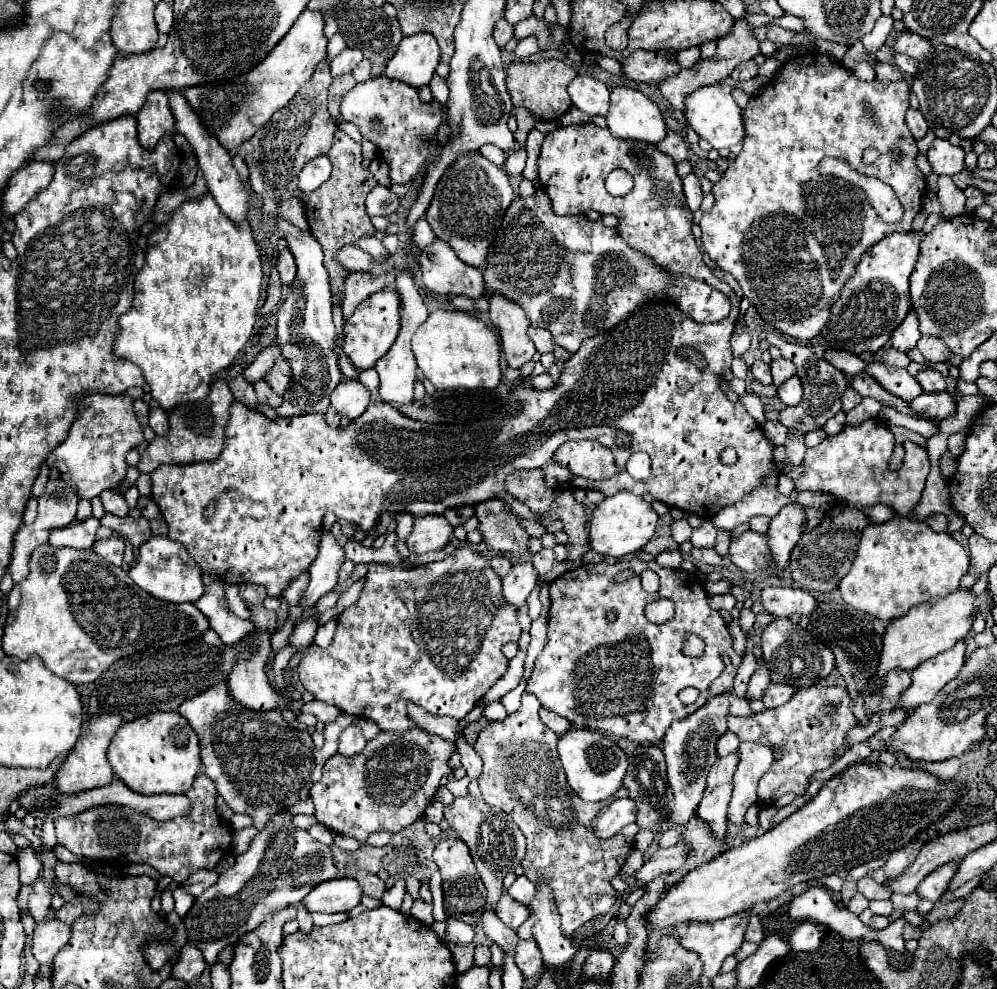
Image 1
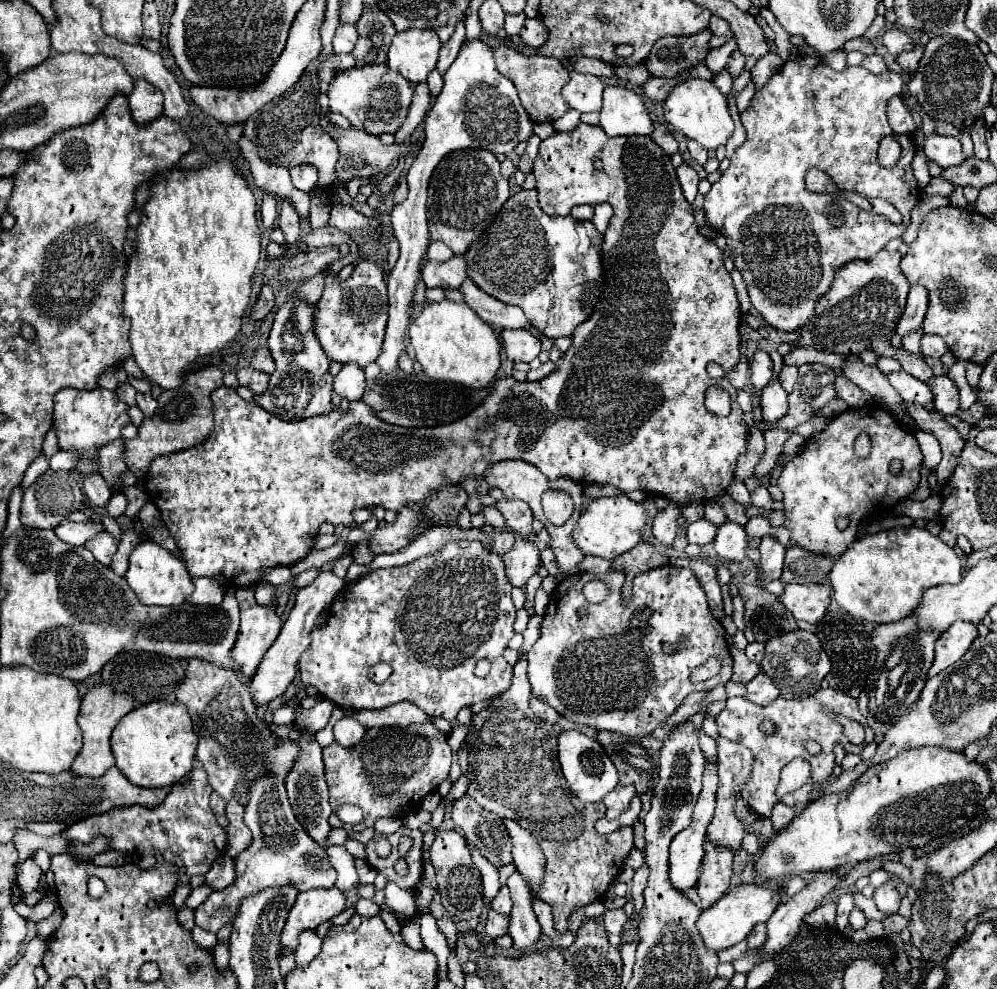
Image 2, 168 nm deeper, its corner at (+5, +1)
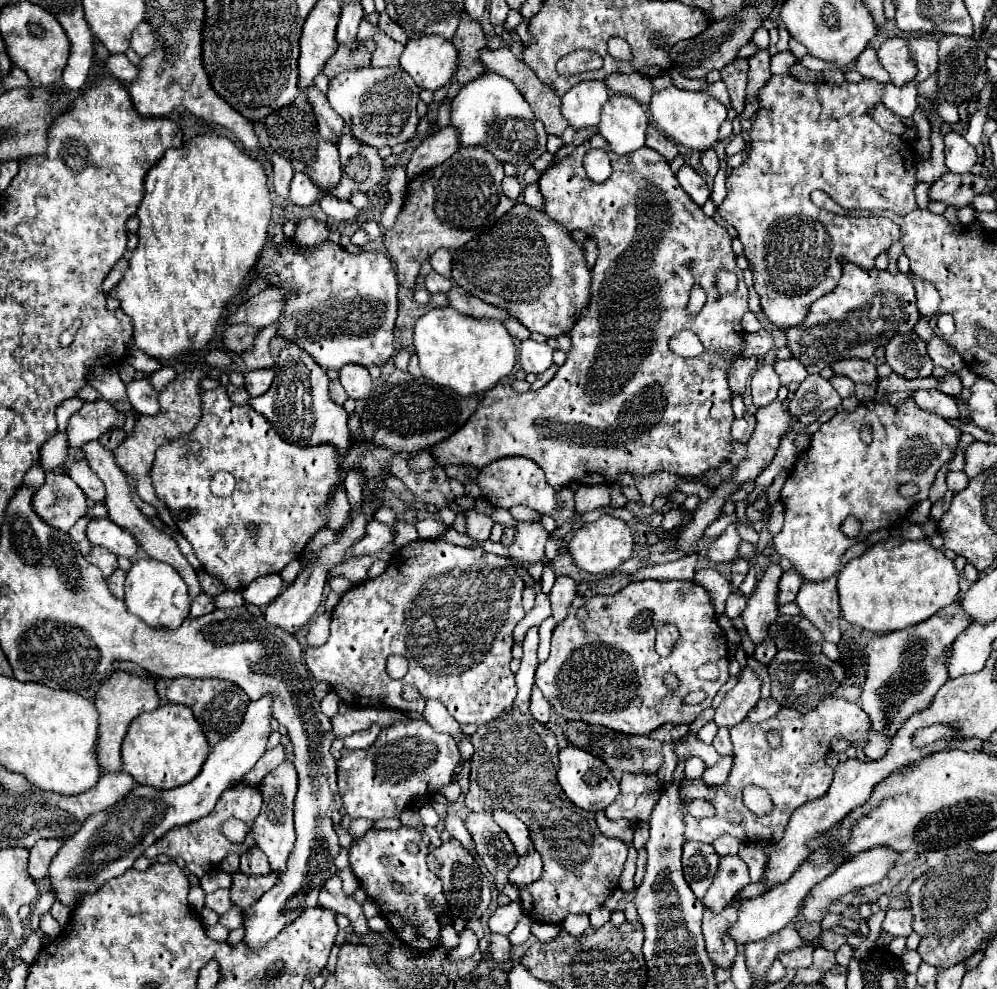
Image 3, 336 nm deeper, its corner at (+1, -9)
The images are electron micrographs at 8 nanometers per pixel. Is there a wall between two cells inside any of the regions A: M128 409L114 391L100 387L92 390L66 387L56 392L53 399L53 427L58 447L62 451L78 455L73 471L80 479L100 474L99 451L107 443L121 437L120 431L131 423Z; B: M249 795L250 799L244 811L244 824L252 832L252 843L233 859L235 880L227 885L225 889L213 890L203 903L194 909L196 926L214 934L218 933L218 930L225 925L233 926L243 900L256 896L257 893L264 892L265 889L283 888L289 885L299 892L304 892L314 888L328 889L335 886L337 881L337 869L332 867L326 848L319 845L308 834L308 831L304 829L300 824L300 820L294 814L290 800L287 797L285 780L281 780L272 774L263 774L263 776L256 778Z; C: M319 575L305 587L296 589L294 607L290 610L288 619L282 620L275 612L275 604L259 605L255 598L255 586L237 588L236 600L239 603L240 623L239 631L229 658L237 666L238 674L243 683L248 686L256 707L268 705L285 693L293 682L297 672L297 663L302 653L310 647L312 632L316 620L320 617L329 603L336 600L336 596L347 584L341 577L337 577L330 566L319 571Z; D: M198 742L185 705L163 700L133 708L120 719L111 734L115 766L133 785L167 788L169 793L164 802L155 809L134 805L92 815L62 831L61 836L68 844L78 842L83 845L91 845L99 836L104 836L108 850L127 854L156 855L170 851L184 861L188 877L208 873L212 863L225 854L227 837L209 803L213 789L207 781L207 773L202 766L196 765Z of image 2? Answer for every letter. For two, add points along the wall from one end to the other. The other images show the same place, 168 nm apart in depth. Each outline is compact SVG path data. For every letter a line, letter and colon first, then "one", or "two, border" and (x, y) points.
A: one
B: one
C: two, border (283, 621), (279, 633), (265, 651), (248, 686)
D: two, border (195, 765), (180, 781), (168, 789)

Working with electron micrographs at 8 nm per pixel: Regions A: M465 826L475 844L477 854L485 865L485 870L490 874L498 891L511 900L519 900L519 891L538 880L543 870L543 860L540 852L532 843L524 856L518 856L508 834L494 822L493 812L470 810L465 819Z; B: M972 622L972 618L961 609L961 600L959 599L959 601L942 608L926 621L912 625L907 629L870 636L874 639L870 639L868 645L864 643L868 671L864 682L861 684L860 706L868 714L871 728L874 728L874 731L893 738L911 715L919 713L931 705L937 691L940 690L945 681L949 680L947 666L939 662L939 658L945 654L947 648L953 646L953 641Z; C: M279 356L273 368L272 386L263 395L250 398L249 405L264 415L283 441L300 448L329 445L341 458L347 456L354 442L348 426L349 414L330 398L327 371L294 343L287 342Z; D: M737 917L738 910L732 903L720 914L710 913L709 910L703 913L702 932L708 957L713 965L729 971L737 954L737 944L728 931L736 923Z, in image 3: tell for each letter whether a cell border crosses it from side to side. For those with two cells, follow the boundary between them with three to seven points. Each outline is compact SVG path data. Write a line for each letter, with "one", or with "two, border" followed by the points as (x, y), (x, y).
A: two, border (519, 856), (515, 866), (508, 873), (508, 879), (519, 890)
B: one
C: one
D: one

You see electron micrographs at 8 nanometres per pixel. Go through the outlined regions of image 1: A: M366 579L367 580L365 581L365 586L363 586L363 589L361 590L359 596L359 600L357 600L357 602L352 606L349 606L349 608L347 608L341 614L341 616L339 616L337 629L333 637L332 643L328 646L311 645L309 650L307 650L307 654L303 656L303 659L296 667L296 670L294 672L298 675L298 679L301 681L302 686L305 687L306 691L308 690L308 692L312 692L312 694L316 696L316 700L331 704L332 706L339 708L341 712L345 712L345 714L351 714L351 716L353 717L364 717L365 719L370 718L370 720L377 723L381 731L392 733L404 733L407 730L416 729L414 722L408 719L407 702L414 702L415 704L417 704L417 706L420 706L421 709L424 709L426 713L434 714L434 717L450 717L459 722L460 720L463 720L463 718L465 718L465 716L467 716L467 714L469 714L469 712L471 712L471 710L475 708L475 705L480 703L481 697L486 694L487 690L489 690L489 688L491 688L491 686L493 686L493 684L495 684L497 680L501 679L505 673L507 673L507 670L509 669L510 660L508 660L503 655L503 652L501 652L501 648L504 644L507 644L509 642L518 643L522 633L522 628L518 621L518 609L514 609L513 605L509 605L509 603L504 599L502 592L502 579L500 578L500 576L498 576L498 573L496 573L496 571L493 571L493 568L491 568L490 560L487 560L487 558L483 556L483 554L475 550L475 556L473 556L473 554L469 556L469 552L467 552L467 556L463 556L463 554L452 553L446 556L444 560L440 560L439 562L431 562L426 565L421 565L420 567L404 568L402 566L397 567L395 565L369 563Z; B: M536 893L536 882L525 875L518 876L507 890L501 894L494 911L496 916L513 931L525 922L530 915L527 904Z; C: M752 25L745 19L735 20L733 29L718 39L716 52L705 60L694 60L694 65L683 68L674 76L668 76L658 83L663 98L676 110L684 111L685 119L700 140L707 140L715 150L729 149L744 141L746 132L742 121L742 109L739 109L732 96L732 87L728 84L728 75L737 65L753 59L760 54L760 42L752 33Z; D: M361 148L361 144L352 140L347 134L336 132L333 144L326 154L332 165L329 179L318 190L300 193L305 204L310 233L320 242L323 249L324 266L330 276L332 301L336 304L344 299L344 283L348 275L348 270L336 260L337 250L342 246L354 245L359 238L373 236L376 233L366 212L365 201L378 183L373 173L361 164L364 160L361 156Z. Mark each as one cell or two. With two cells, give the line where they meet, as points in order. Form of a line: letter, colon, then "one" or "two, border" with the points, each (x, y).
A: one
B: two, border (506, 890), (511, 897), (526, 906)
C: two, border (726, 80), (697, 87), (684, 99), (684, 110)
D: one

